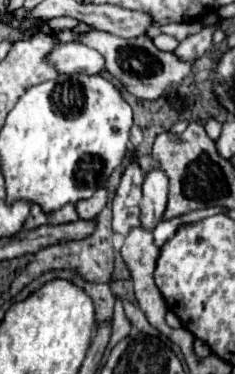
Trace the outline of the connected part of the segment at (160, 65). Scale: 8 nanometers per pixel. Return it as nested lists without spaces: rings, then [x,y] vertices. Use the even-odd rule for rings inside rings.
[[[70,29],[56,31],[56,35],[64,43],[70,43],[70,41],[78,43],[80,41],[80,43],[100,51],[104,55],[104,59],[106,59],[106,71],[110,71],[138,99],[154,101],[164,93],[164,89],[168,85],[180,83],[182,79],[186,79],[192,73],[192,61],[182,61],[174,53],[160,51],[154,45],[154,41],[150,37],[146,37],[146,35],[140,35],[140,37],[134,37],[134,39],[122,39],[122,37],[110,35],[106,31],[96,31],[96,29],[90,31],[90,35],[82,35],[82,39],[78,39],[78,35],[74,35]]]

